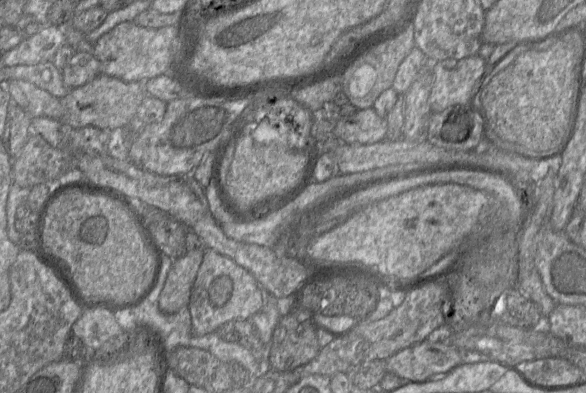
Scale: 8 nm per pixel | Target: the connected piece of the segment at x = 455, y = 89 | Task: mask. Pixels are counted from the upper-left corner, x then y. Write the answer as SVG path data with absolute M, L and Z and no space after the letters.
M480 55L462 59L444 59L438 61L433 69L434 82L430 92L432 112L441 112L453 105L469 105L477 79L483 73L486 61Z

